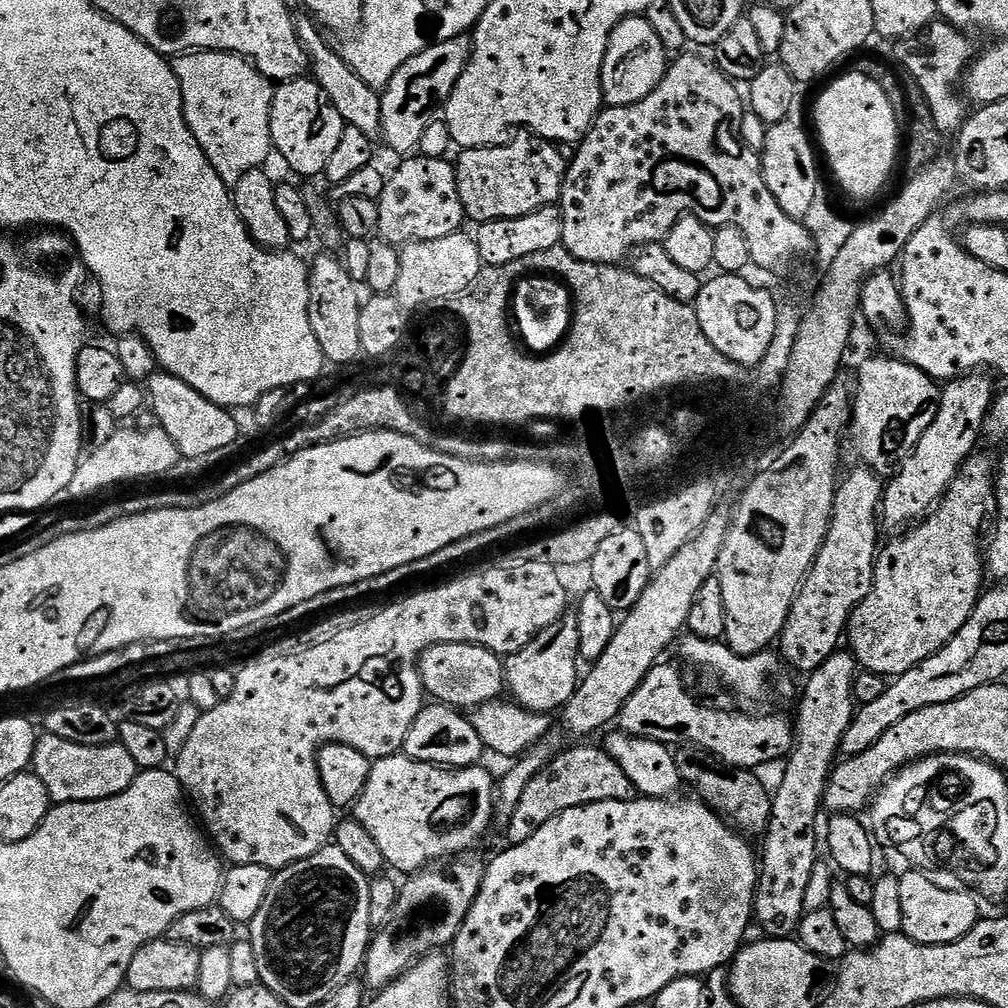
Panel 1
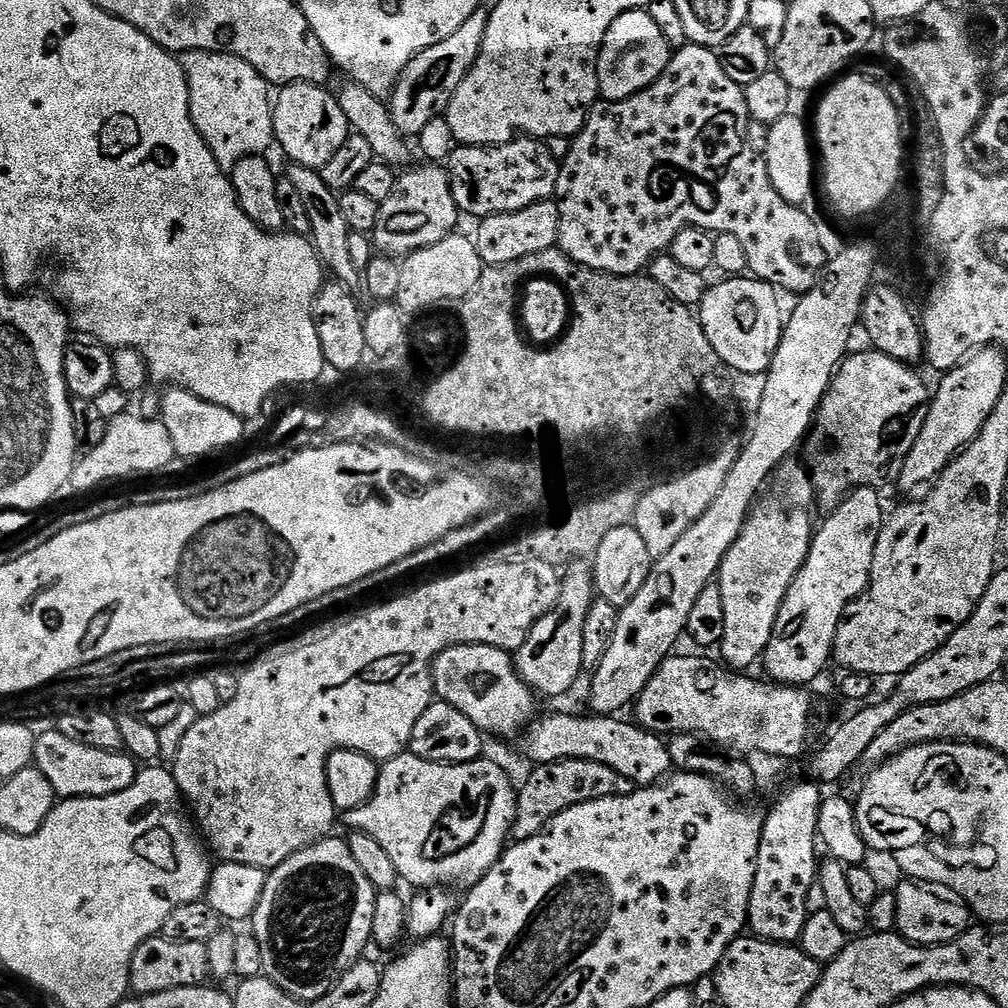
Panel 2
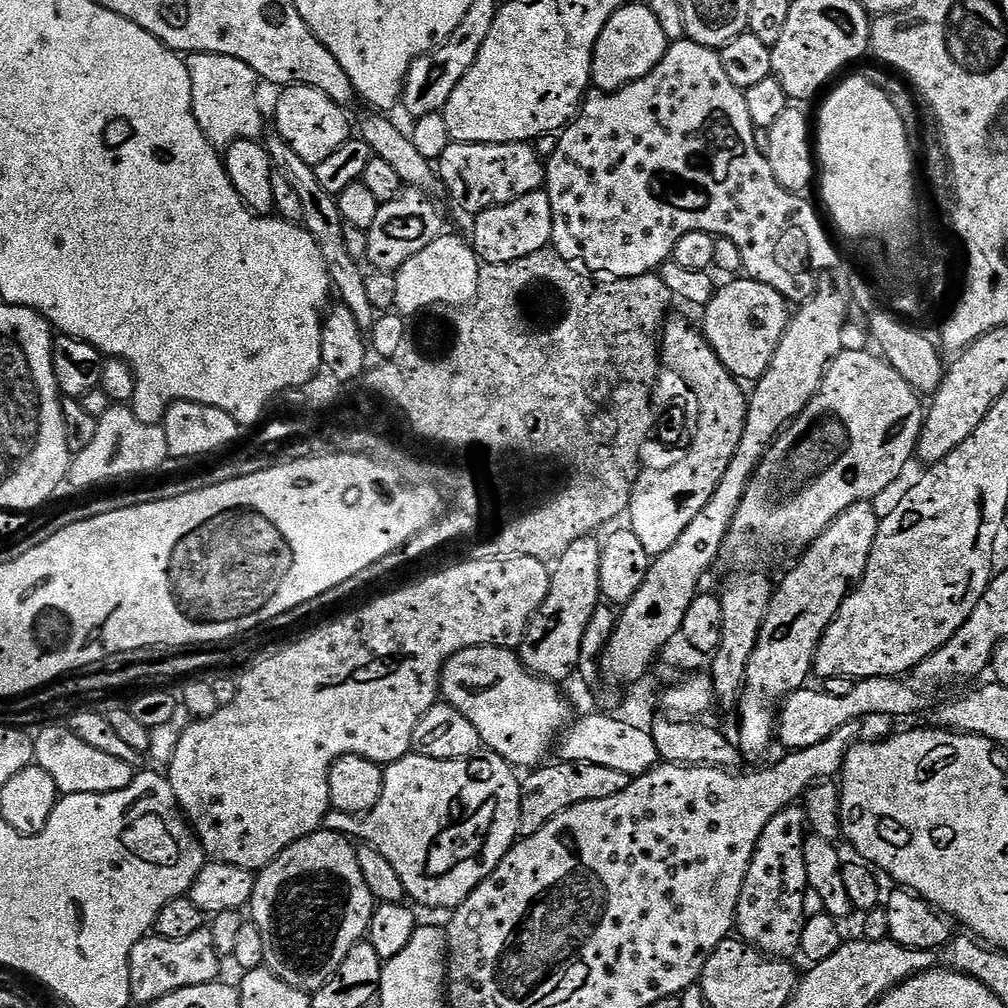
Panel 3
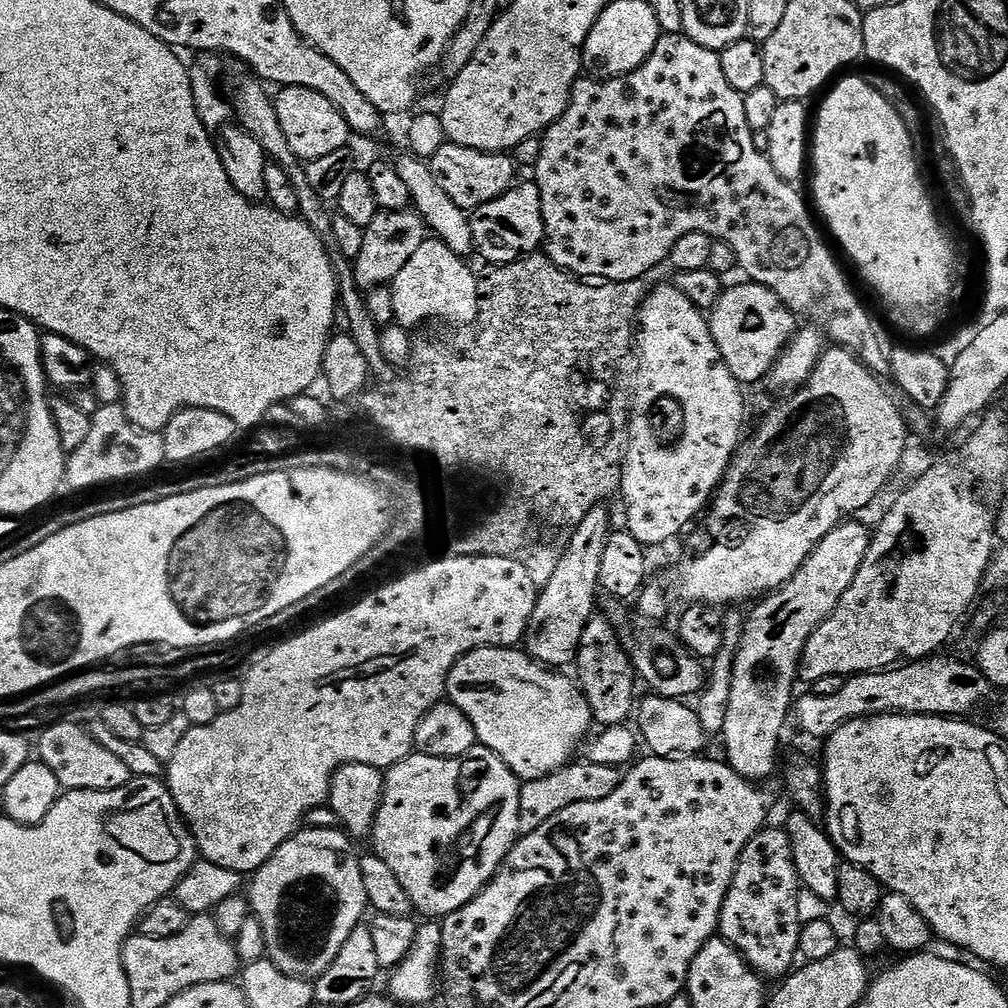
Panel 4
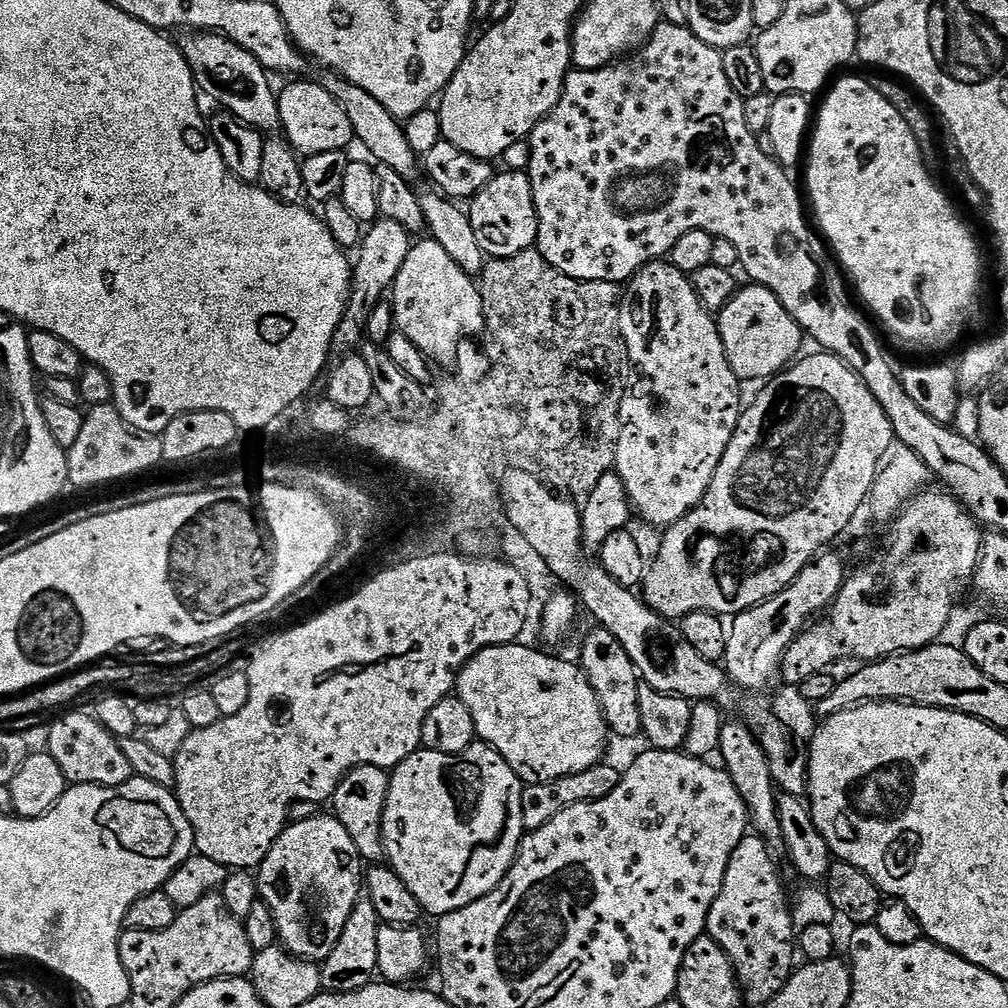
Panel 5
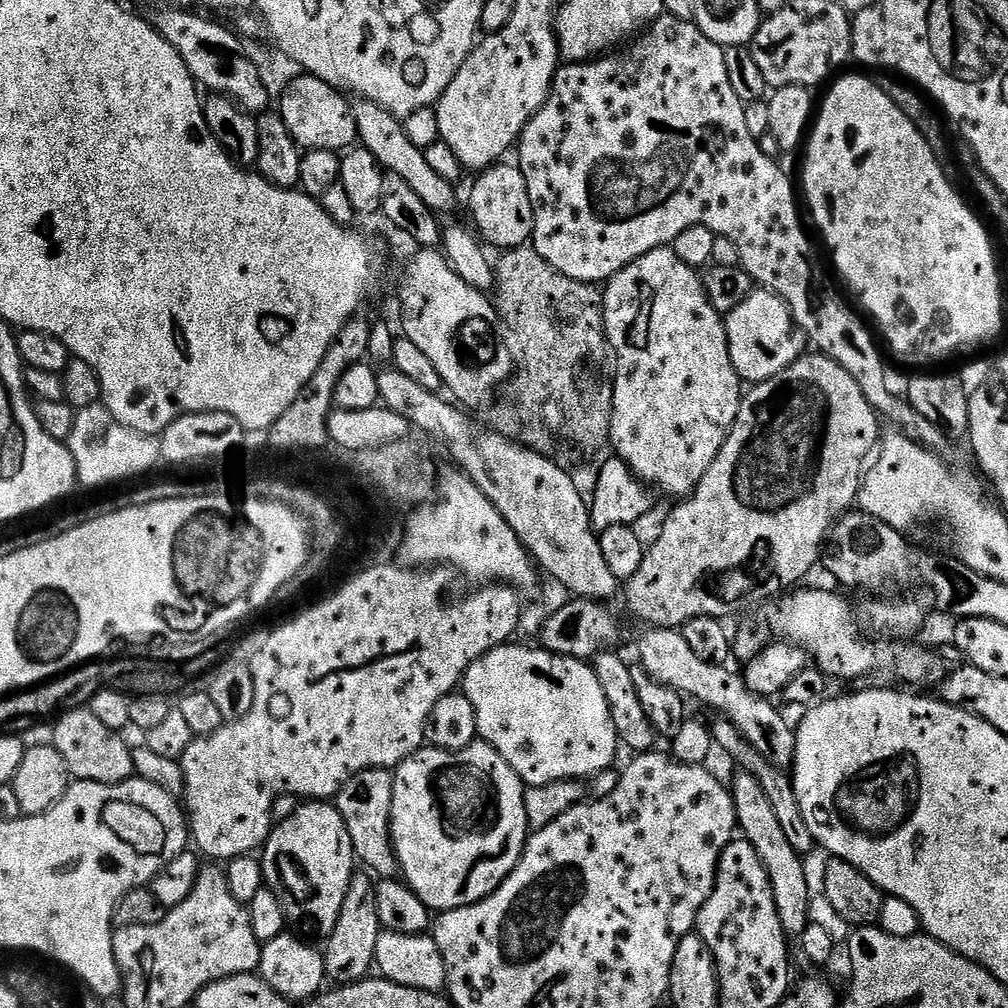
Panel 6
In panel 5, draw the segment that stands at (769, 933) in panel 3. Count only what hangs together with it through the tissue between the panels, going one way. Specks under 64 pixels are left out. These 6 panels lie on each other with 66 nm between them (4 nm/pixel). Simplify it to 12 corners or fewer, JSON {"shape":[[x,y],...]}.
{"shape":[[768,841],[730,854],[707,935],[745,1005],[798,964],[798,928]]}

